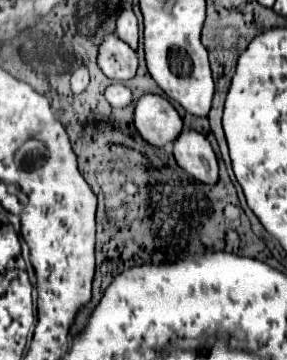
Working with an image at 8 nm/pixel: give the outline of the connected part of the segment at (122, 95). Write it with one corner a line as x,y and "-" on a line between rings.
113,83
105,89
105,99
111,107
125,107
131,103
131,91
123,83

